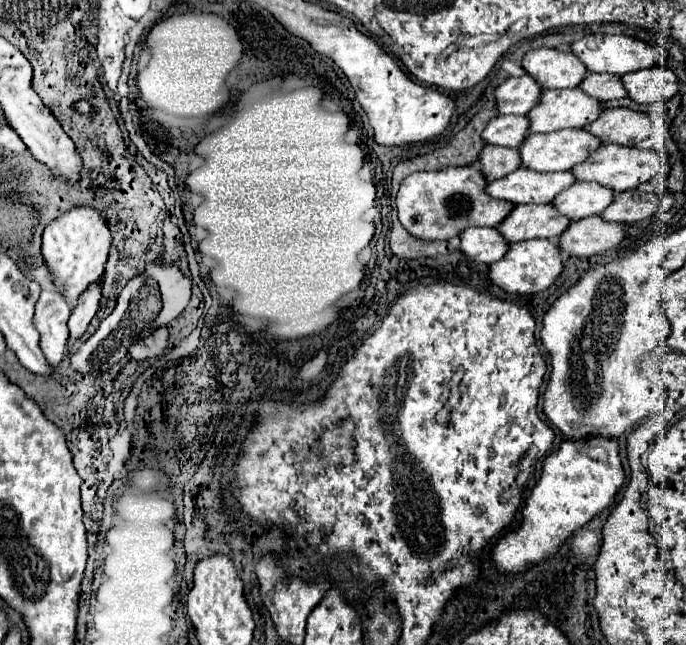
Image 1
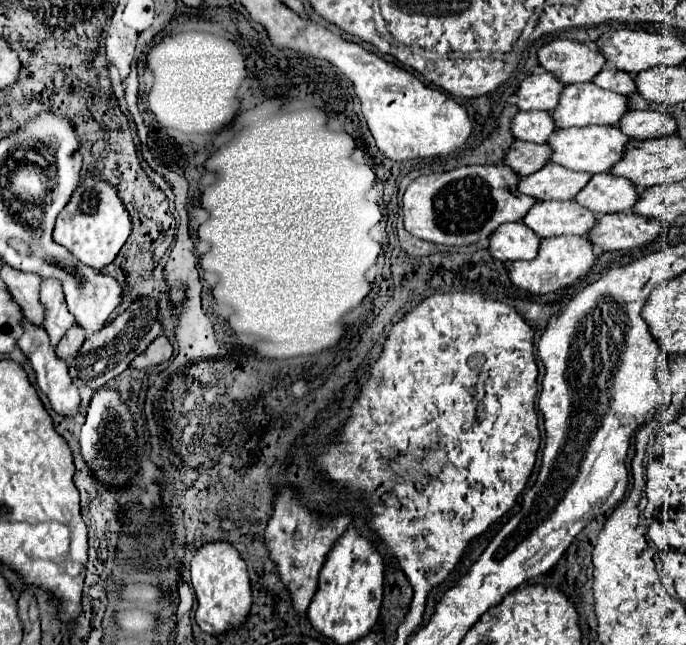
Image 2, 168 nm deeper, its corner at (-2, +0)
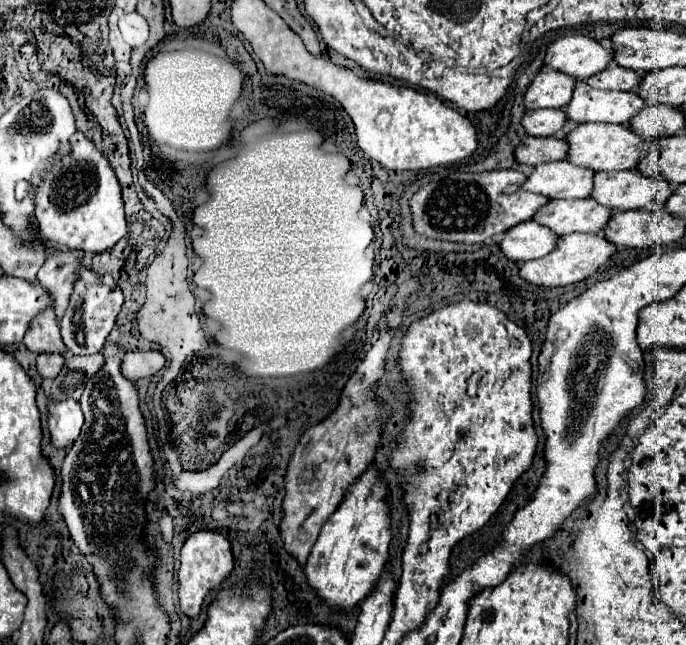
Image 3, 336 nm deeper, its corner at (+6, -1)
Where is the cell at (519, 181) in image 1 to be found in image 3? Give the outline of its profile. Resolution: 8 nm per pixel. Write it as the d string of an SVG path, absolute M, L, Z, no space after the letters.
M569 161L541 163L519 187L509 191L531 191L547 195L549 199L583 199L589 197L593 187L593 171L577 167Z

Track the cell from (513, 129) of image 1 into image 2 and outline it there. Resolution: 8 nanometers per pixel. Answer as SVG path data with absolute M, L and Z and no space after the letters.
M519 112L513 118L513 134L517 140L543 144L555 132L555 122L549 112Z

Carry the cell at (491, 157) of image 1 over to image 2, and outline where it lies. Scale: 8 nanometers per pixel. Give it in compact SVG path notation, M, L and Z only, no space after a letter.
M515 140L511 144L511 150L505 156L505 164L511 166L523 178L523 176L529 176L529 174L541 170L549 162L549 158L551 158L549 144Z

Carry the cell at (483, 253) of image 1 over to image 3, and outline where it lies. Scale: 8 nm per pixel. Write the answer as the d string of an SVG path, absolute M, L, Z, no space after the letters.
M523 221L505 231L503 241L499 241L499 249L511 261L531 261L553 251L555 239L557 235L547 227L535 221Z

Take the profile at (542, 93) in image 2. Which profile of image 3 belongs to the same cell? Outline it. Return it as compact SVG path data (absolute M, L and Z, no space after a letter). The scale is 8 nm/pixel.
M543 69L537 73L537 77L529 83L525 91L525 107L527 109L541 109L541 107L553 107L561 109L571 101L575 79L553 71Z

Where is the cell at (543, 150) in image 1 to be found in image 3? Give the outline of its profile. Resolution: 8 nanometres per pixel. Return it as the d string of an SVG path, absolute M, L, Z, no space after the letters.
M583 123L567 133L569 143L567 161L587 167L591 171L615 171L615 169L635 169L641 153L645 151L645 141L629 131L625 125L603 125L603 123Z

